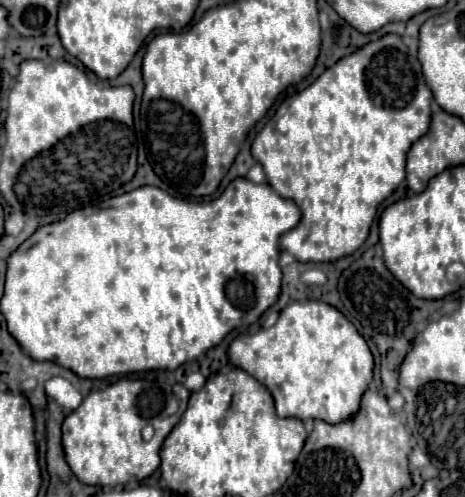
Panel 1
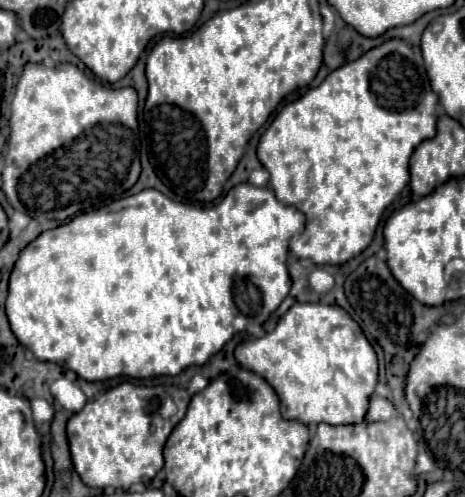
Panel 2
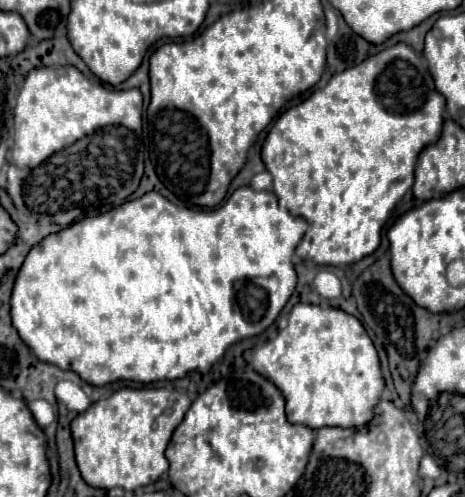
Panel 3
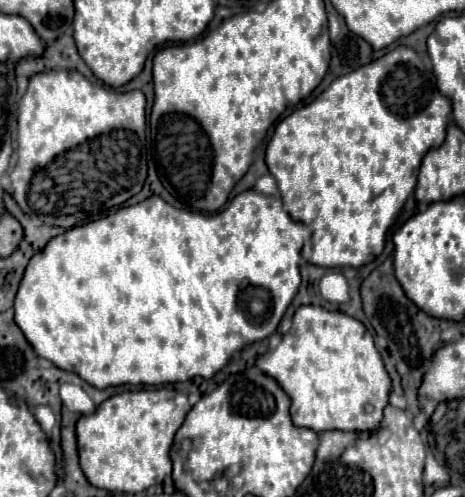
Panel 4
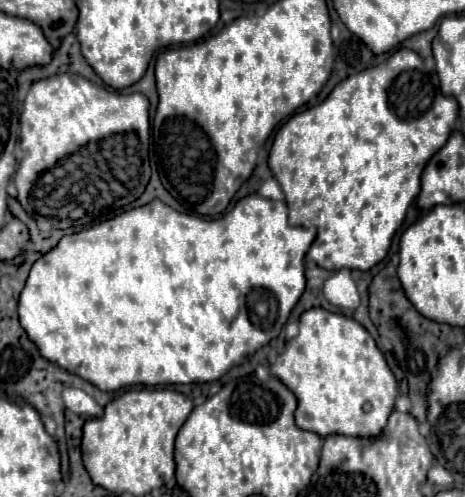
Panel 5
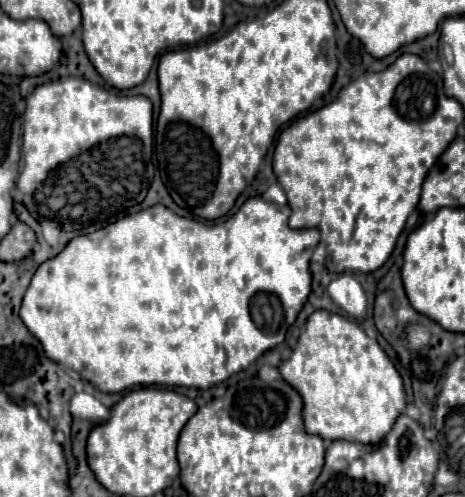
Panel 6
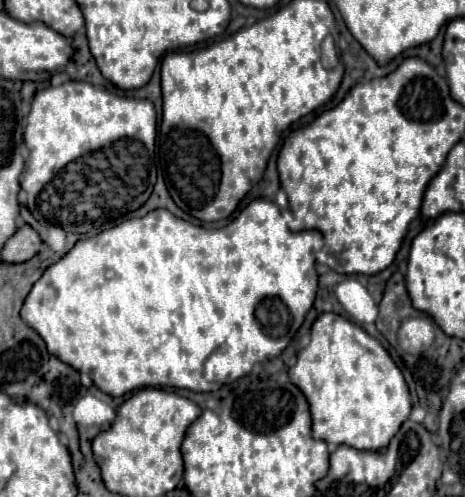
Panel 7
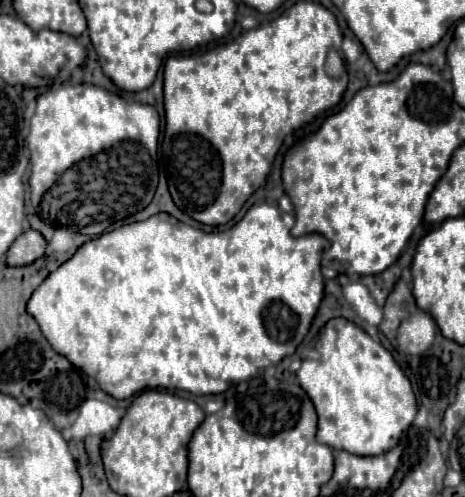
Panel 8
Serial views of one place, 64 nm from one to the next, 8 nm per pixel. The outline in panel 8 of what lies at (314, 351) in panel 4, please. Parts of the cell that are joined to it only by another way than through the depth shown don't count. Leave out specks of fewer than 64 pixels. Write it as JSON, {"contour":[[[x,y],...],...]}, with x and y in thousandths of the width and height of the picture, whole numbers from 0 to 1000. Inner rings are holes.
{"contour":[[[740,640],[710,644],[684,680],[684,720],[654,724],[649,740],[641,744],[641,769],[662,789],[667,805],[684,829],[684,889],[710,897],[714,905],[731,909],[744,905],[766,918],[817,918],[843,905],[860,877],[886,857],[899,813],[886,785],[882,765],[860,744],[843,712],[813,688],[804,688],[778,660],[761,656]]]}

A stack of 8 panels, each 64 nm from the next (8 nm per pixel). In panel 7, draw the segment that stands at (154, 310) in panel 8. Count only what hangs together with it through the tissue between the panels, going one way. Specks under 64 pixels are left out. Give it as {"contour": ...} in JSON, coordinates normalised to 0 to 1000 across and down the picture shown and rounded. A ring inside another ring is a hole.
{"contour":[[[546,402],[538,406],[512,439],[503,439],[495,451],[482,459],[456,463],[456,459],[434,459],[404,451],[391,439],[378,439],[361,423],[331,423],[314,431],[310,439],[284,439],[271,443],[211,475],[185,479],[163,487],[163,495],[129,519],[120,531],[112,531],[95,551],[90,563],[82,563],[65,592],[60,608],[47,616],[47,640],[56,652],[77,660],[77,668],[95,680],[103,692],[103,704],[116,716],[129,716],[142,732],[155,732],[163,744],[194,753],[202,773],[237,793],[237,797],[267,797],[275,789],[314,781],[314,777],[348,777],[348,781],[400,781],[417,789],[465,789],[477,777],[529,757],[542,748],[546,732],[585,724],[602,716],[615,696],[624,692],[624,680],[632,680],[654,652],[658,632],[667,628],[680,588],[684,588],[684,547],[680,547],[680,519],[675,519],[675,495],[692,487],[692,471],[680,463],[662,467],[624,467],[619,451],[628,443],[624,423],[602,423],[589,406],[581,402]]]}

